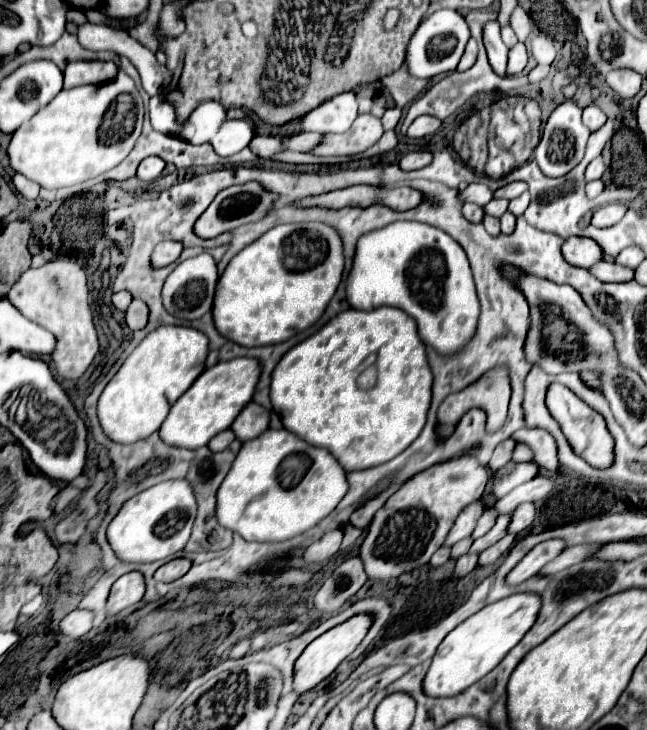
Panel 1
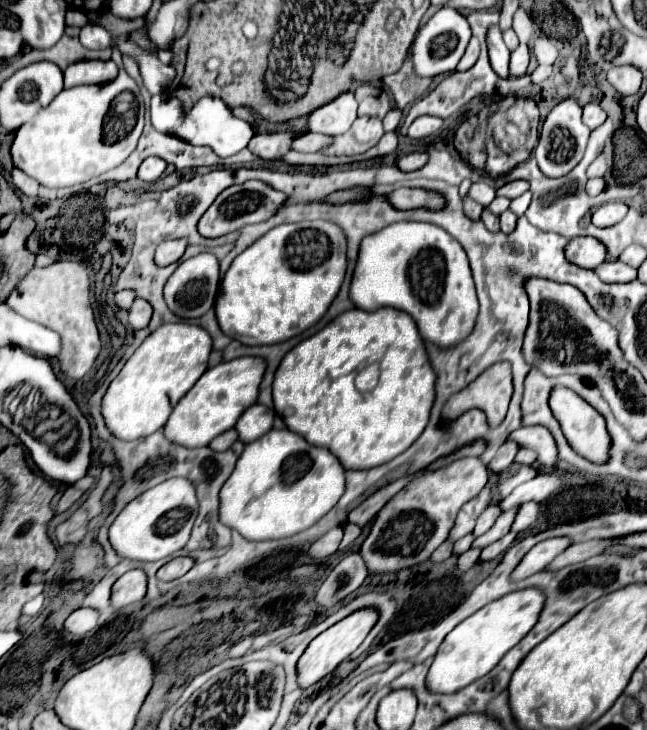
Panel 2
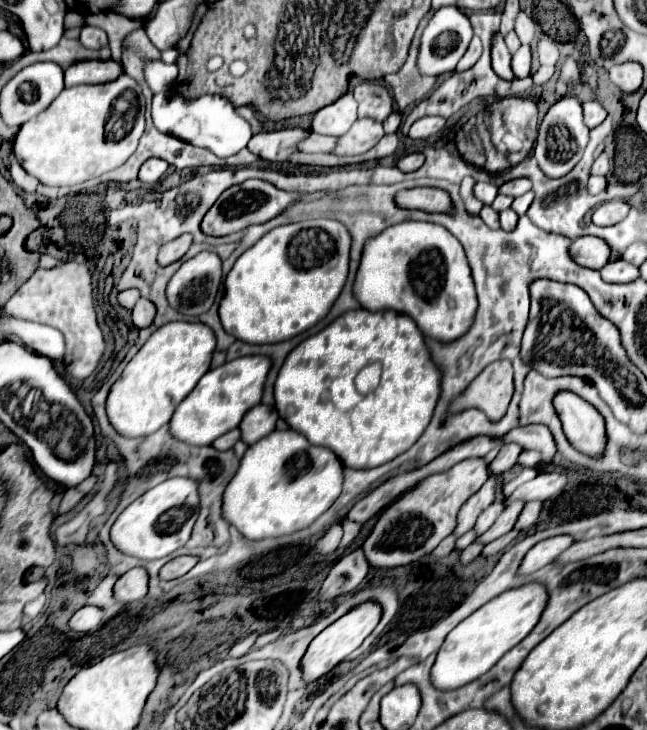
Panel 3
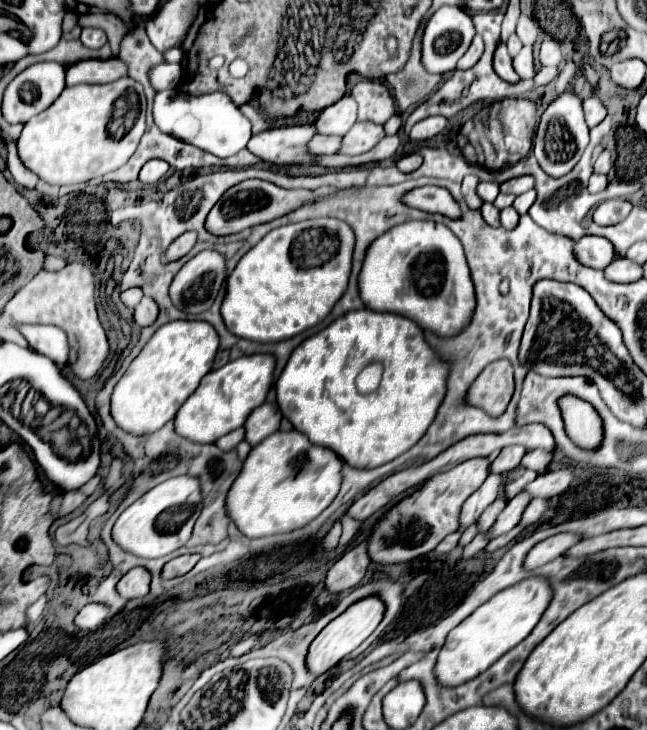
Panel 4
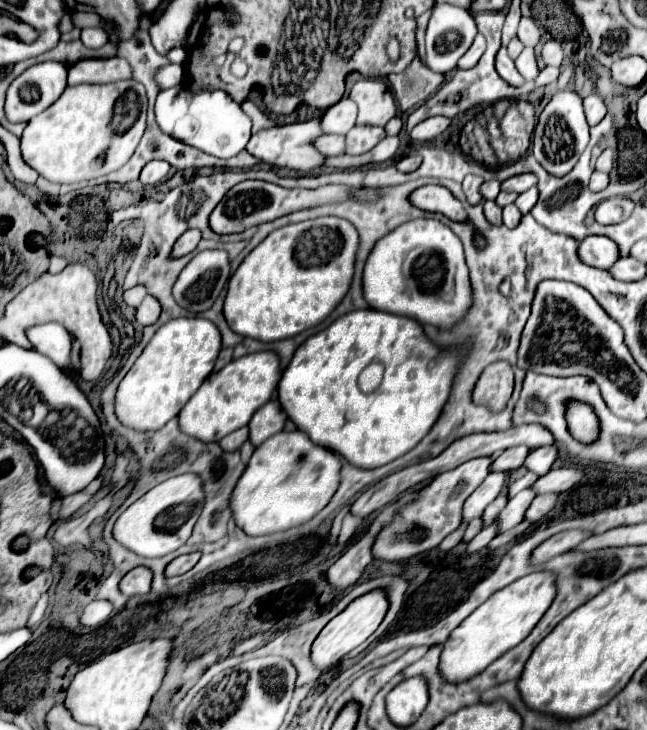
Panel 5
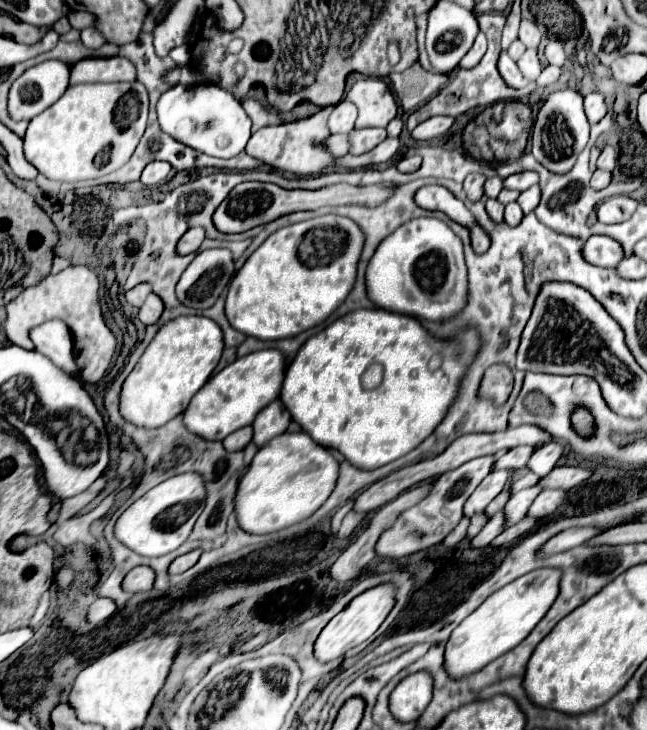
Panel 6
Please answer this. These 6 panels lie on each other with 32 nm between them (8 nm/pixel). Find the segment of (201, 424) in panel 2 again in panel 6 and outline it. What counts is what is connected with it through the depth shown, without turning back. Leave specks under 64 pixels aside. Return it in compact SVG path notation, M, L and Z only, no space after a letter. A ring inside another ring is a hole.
M268 348L238 358L222 372L212 376L192 398L190 406L184 410L184 424L188 424L190 432L196 432L206 440L224 440L234 430L250 426L262 408L280 398L284 374L286 356L280 350Z

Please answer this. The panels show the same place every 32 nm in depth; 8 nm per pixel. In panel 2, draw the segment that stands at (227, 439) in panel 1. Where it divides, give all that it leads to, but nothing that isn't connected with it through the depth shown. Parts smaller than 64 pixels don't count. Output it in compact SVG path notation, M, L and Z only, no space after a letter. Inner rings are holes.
M228 430L228 432L220 434L216 440L212 440L210 448L216 450L216 452L222 452L222 450L228 450L236 440L238 440L238 432L236 430Z

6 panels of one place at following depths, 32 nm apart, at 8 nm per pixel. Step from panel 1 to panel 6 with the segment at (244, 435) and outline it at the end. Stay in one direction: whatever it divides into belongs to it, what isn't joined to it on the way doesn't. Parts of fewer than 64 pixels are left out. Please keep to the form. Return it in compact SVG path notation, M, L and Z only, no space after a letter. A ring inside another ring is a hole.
M276 400L276 402L268 404L268 408L264 408L252 424L254 426L254 442L258 446L264 446L272 438L284 434L288 430L290 422L292 422L292 416L286 410L286 406L282 404L282 400ZM284 412L286 412L286 426L284 426Z

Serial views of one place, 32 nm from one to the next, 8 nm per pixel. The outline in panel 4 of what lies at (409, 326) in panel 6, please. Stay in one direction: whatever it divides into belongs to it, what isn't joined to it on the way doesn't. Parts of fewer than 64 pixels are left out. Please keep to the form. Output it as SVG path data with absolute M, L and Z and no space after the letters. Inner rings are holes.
M364 308L340 316L328 328L306 338L292 352L276 382L276 400L284 418L288 418L298 432L304 432L312 444L334 450L354 468L376 468L410 450L426 434L444 400L448 374L448 362L440 360L414 320L392 312L374 312ZM370 362L382 362L384 376L378 390L372 394L360 394L354 380Z

